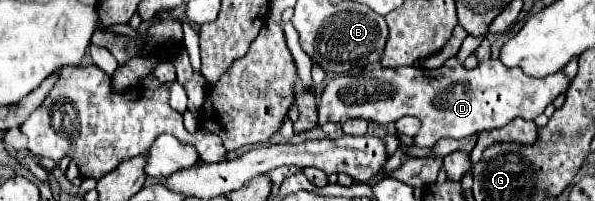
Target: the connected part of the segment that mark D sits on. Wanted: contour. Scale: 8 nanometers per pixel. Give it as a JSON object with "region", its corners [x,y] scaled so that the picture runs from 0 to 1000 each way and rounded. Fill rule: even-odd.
{"region":[[[755,289],[734,348],[711,348],[697,328],[644,338],[624,318],[603,378],[560,388],[539,478],[536,627],[546,607],[580,607],[583,587],[613,587],[637,617],[664,607],[677,577],[708,587],[708,647],[697,677],[697,736],[721,736],[738,687],[782,687],[812,647],[852,627],[862,587],[876,577],[896,597],[939,478],[950,468],[963,398],[946,358],[929,378],[896,388],[876,338],[849,338],[842,299],[815,299],[795,348],[782,348],[768,289]]]}

